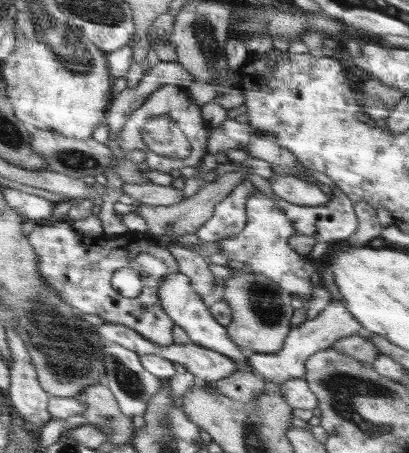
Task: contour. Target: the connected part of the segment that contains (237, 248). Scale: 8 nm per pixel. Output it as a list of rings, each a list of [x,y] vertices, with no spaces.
[[[256,193],[248,197],[247,221],[245,227],[233,237],[221,238],[220,254],[228,258],[226,266],[238,272],[259,272],[310,307],[312,283],[310,276],[315,271],[310,257],[296,253],[288,245],[288,238],[295,234],[295,228],[286,216],[283,206],[274,199],[274,193]]]

